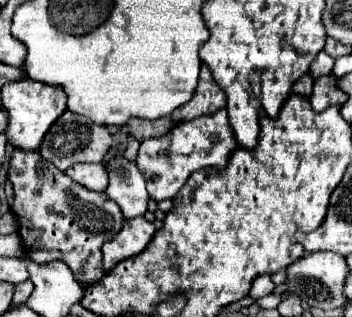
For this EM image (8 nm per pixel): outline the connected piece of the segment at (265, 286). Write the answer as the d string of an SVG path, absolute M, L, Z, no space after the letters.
M261 274L261 278L255 278L255 280L253 280L253 286L251 286L251 290L249 290L249 296L257 300L257 298L261 298L261 296L271 294L273 288L275 288L275 286L273 286L271 278L265 276L265 274Z

